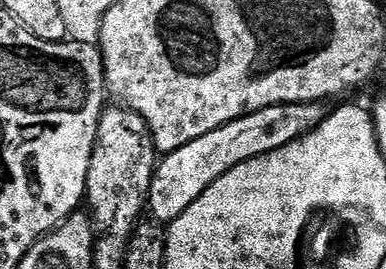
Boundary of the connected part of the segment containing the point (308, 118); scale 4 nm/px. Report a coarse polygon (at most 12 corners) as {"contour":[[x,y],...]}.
{"contour":[[326,102],[261,108],[162,155],[146,209],[169,224],[225,172],[296,142]]}

